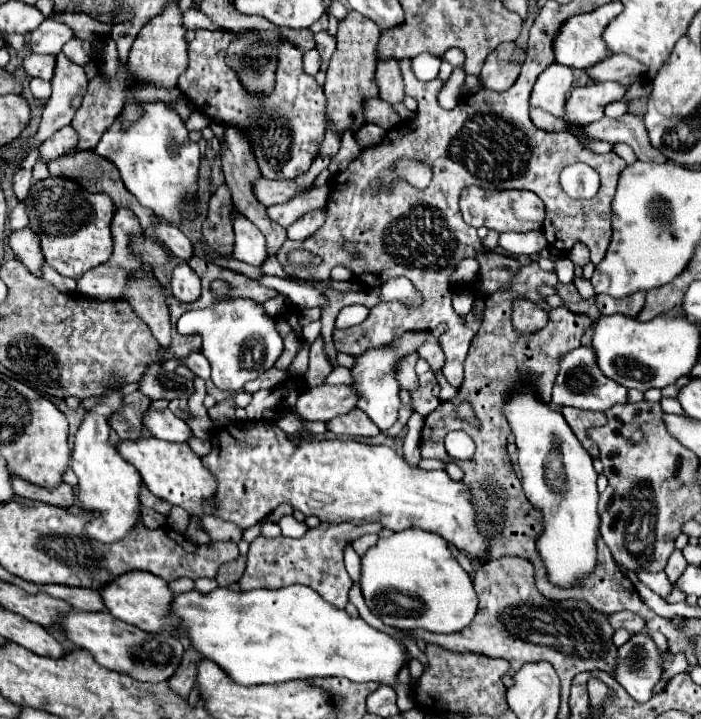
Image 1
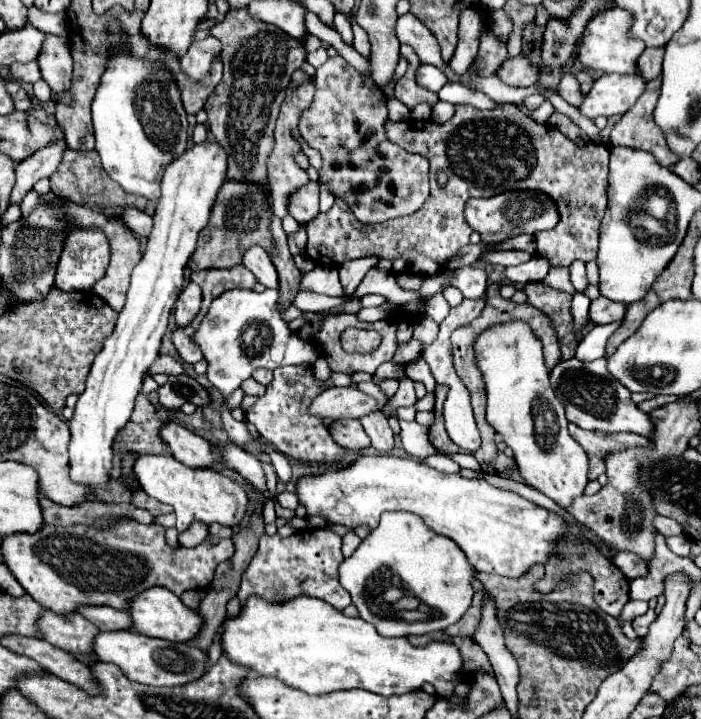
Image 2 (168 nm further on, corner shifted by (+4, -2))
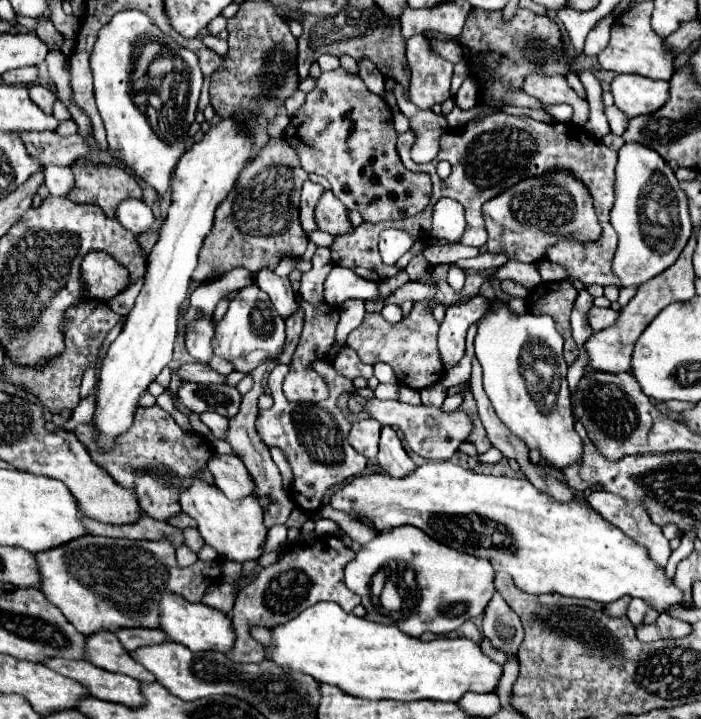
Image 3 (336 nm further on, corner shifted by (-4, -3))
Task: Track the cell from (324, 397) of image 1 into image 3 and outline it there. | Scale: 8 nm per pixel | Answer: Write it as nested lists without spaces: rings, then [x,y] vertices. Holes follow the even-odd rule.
[[[371,398],[365,404],[365,412],[369,412],[371,418],[379,420],[381,424],[401,428],[409,448],[415,454],[423,458],[431,458],[431,460],[449,460],[473,432],[473,418],[461,408],[453,412],[445,412],[441,406],[425,406],[425,404],[411,406],[411,404],[403,404],[397,400]]]

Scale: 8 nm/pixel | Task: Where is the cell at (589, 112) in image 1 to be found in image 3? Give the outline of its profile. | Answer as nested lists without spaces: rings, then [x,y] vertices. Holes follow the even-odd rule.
[[[619,74],[611,84],[615,106],[629,118],[657,112],[669,96],[669,84],[637,74]]]

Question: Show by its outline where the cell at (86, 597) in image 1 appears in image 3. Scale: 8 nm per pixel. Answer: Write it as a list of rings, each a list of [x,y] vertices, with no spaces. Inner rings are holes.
[[[121,628],[115,632],[119,636],[119,640],[123,640],[125,648],[131,648],[131,652],[135,652],[135,648],[143,648],[143,646],[151,646],[151,644],[163,644],[169,642],[167,634],[163,630],[147,630],[147,628]]]

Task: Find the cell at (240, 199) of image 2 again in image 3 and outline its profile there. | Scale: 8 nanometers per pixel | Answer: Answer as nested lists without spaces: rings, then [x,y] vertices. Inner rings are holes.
[[[283,138],[265,144],[259,154],[243,168],[231,196],[215,210],[213,232],[207,234],[199,252],[199,264],[193,272],[193,282],[215,280],[229,270],[241,266],[257,274],[259,270],[275,270],[281,252],[303,254],[307,248],[307,234],[299,224],[299,196],[301,186],[307,180],[307,172],[301,168],[295,150],[283,142]]]

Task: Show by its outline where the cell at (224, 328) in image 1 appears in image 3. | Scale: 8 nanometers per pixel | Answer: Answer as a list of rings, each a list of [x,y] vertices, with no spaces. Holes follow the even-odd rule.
[[[251,284],[231,298],[229,308],[219,324],[215,324],[213,350],[217,356],[235,364],[237,372],[253,372],[261,362],[277,358],[285,344],[285,322],[275,312],[269,296],[257,286]]]

